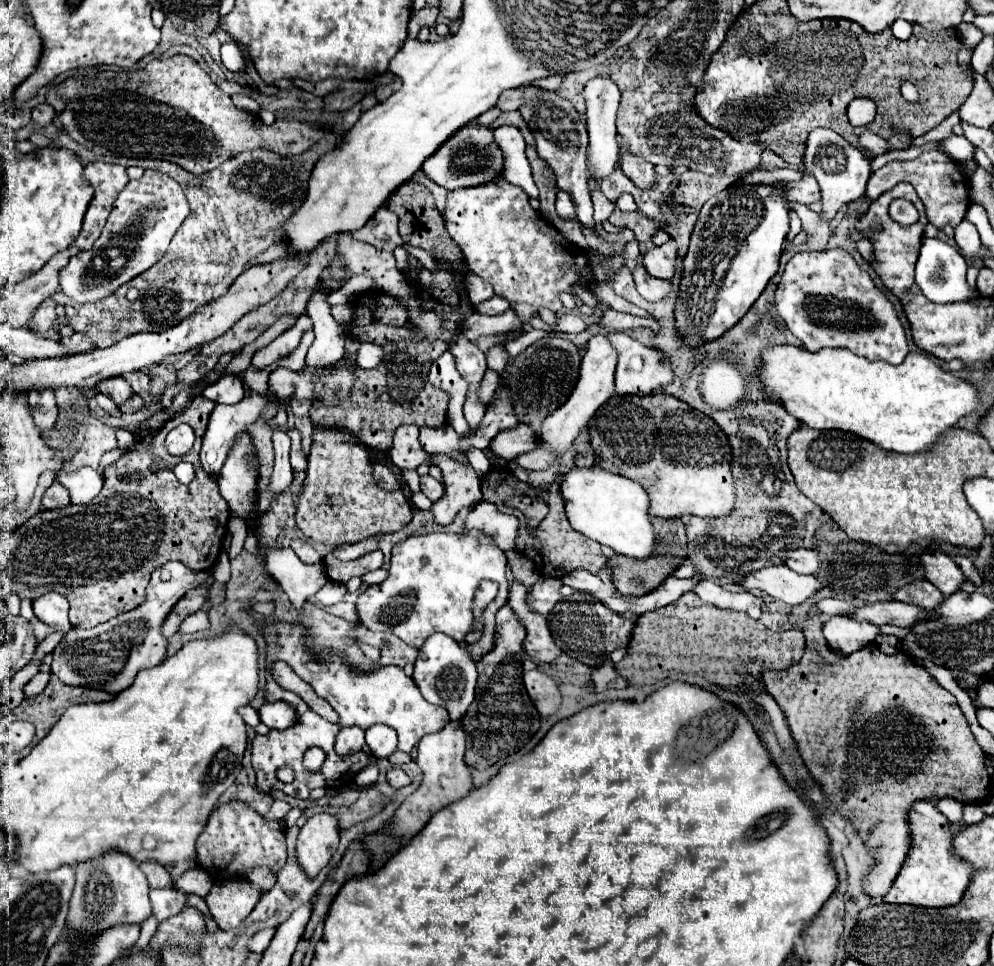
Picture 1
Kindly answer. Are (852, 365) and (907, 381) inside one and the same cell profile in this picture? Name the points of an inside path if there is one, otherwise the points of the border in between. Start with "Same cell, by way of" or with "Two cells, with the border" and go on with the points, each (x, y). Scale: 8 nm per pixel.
Same cell, by way of (878, 383)

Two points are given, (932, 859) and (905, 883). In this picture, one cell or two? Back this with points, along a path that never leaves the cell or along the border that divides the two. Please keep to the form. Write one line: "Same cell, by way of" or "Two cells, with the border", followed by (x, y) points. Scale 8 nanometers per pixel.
Same cell, by way of (930, 873), (915, 887)

